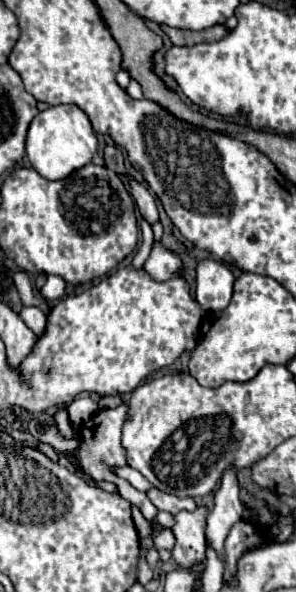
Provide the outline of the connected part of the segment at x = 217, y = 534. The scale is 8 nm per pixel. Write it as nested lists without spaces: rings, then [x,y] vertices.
[[[229,465],[223,471],[221,487],[215,495],[215,507],[207,515],[207,529],[205,537],[211,541],[213,549],[223,555],[223,543],[233,523],[237,523],[243,517],[243,505],[239,499],[239,481],[237,481],[237,469]]]

